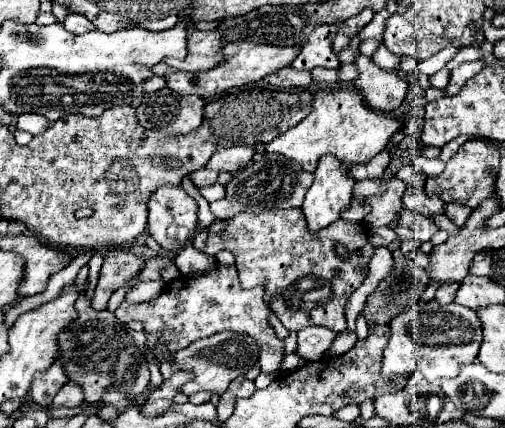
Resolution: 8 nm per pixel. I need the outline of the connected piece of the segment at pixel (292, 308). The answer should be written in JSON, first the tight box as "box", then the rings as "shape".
{"box":[206,209,374,333],"shape":[[[302,209],[234,215],[220,233],[208,237],[206,253],[216,255],[220,249],[234,253],[243,289],[261,285],[266,289],[266,303],[288,331],[322,325],[336,333],[346,329],[346,301],[366,279],[368,261],[374,253],[364,223],[338,219],[310,233]]]}

